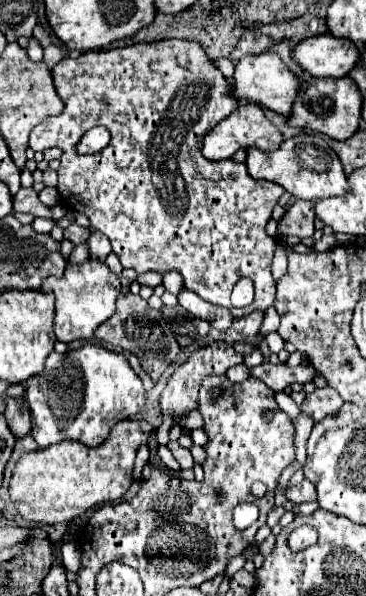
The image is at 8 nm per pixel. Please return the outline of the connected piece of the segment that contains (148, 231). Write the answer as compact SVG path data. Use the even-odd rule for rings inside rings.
M161 40L161 42L151 42L151 44L135 44L135 46L127 46L127 48L115 48L115 50L95 50L95 52L85 52L77 58L63 58L53 70L53 82L57 88L59 98L65 102L65 110L63 114L59 114L57 118L47 118L45 122L41 122L39 126L33 128L31 136L29 136L29 148L35 152L43 152L47 148L59 146L65 154L61 158L61 168L57 170L59 174L59 196L61 200L71 206L77 212L83 212L91 226L99 232L103 232L113 244L113 252L119 256L123 268L131 268L137 274L141 272L161 272L167 274L169 270L177 270L183 278L185 278L185 286L189 290L193 290L197 296L201 296L203 300L217 304L217 306L227 306L233 310L235 318L247 316L255 310L265 312L273 300L275 300L275 280L271 276L271 260L273 260L273 250L275 250L275 240L267 236L265 226L272 217L274 206L279 200L279 196L285 192L281 186L273 184L273 182L257 182L255 178L249 176L249 172L245 170L245 164L237 164L233 160L223 160L223 162L209 162L203 158L201 154L201 146L203 146L203 138L205 134L217 126L223 118L227 118L235 108L237 108L237 100L229 94L229 84L225 80L225 76L219 72L219 68L213 64L213 60L209 60L209 56L205 54L205 50L201 50L201 46L197 46L197 42L189 42L189 40ZM93 126L105 126L111 132L111 142L97 154L89 154L89 156L79 156L75 154L75 144L81 140L81 136L91 130ZM239 278L251 278L255 284L255 300L251 302L251 306L245 308L233 308L229 302L231 290L235 286L235 282Z

